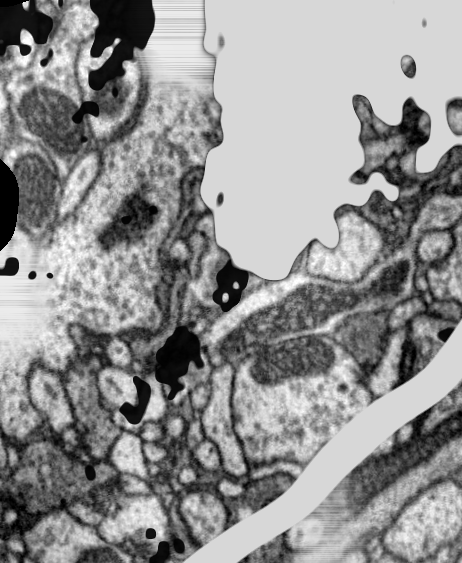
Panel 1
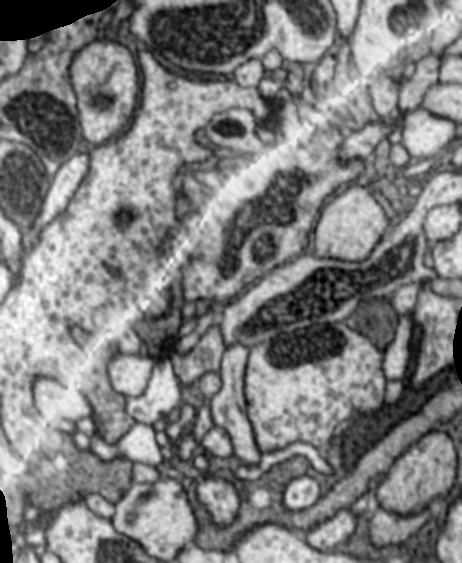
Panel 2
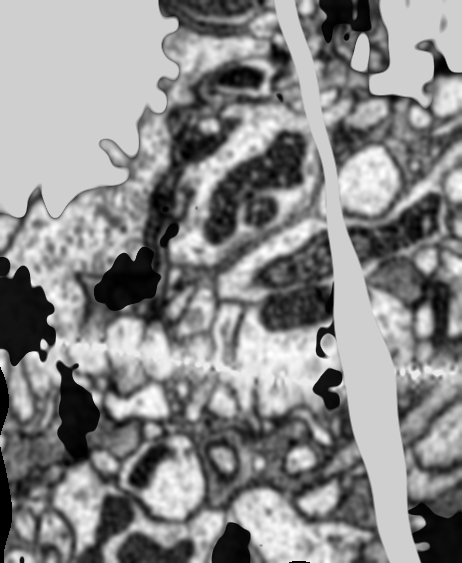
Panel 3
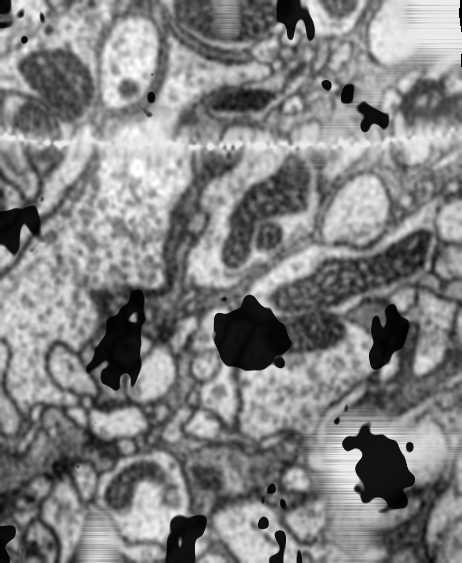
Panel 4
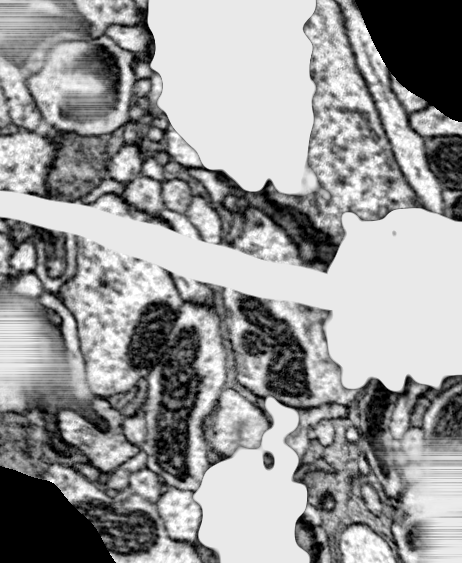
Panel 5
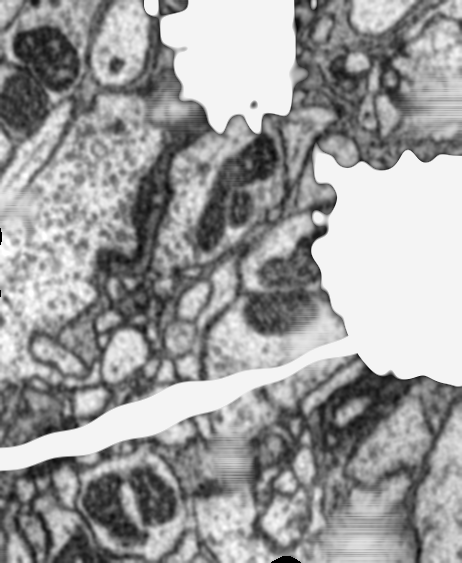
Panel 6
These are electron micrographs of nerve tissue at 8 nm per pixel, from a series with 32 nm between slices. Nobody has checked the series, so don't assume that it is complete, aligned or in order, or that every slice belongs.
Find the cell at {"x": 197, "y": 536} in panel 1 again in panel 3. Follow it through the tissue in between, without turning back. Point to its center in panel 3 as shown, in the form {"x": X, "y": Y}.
{"x": 225, "y": 459}

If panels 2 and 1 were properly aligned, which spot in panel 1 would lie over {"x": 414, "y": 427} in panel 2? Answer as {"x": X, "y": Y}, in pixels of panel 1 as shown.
{"x": 424, "y": 471}

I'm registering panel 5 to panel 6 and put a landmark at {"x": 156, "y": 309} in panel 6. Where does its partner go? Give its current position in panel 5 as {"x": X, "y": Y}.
{"x": 212, "y": 186}

